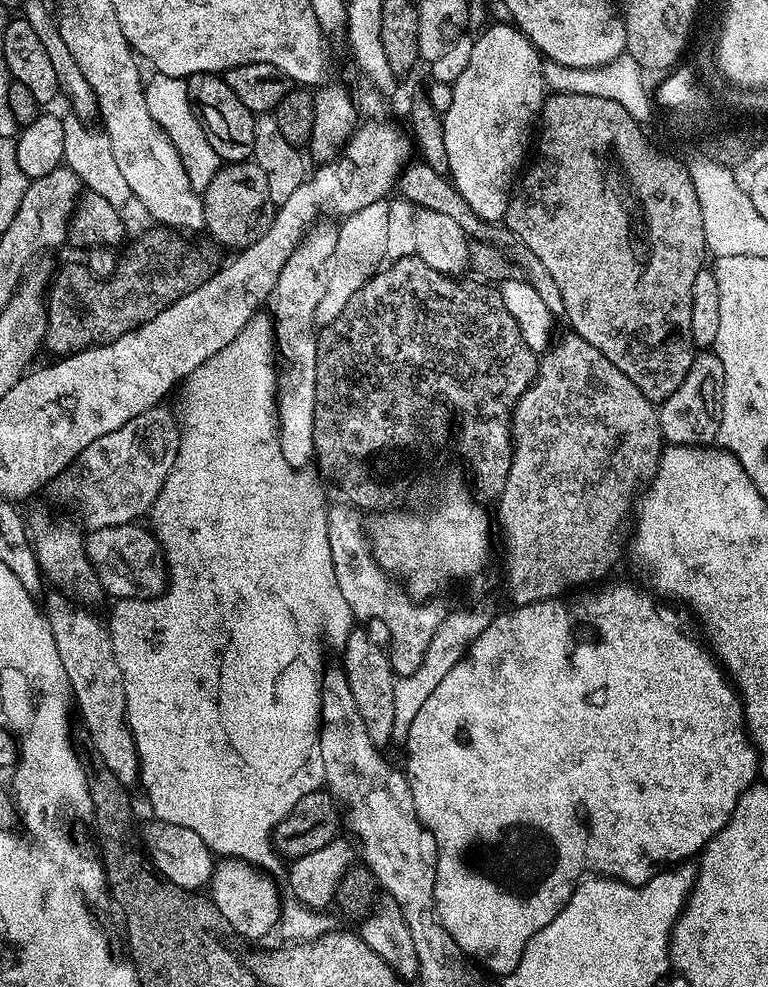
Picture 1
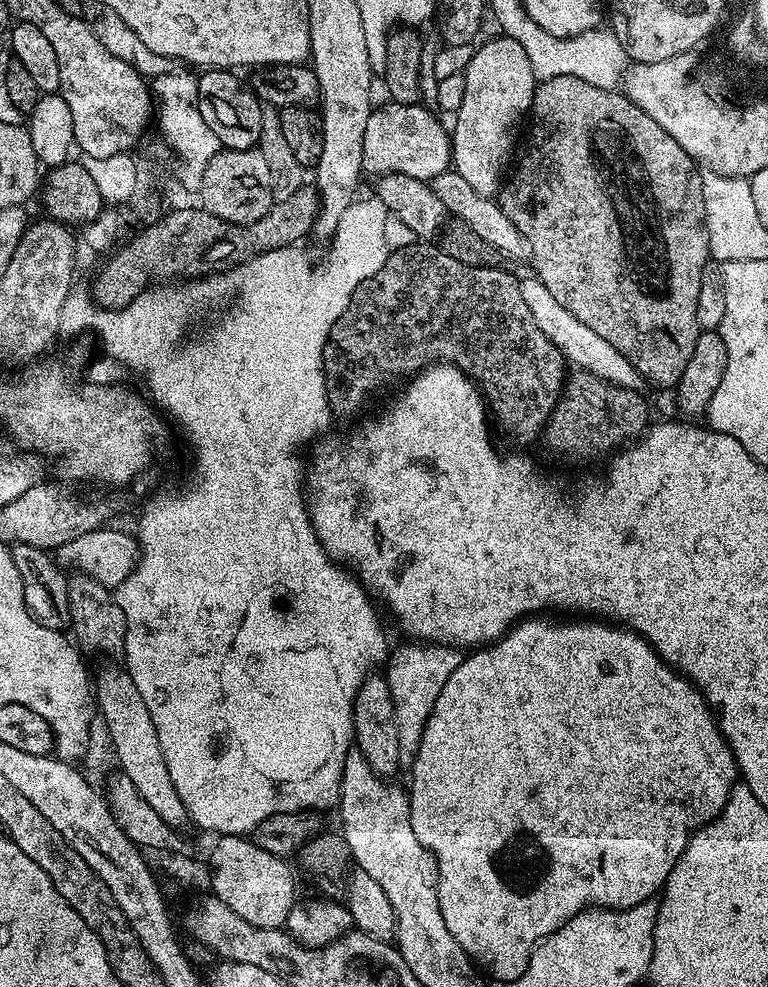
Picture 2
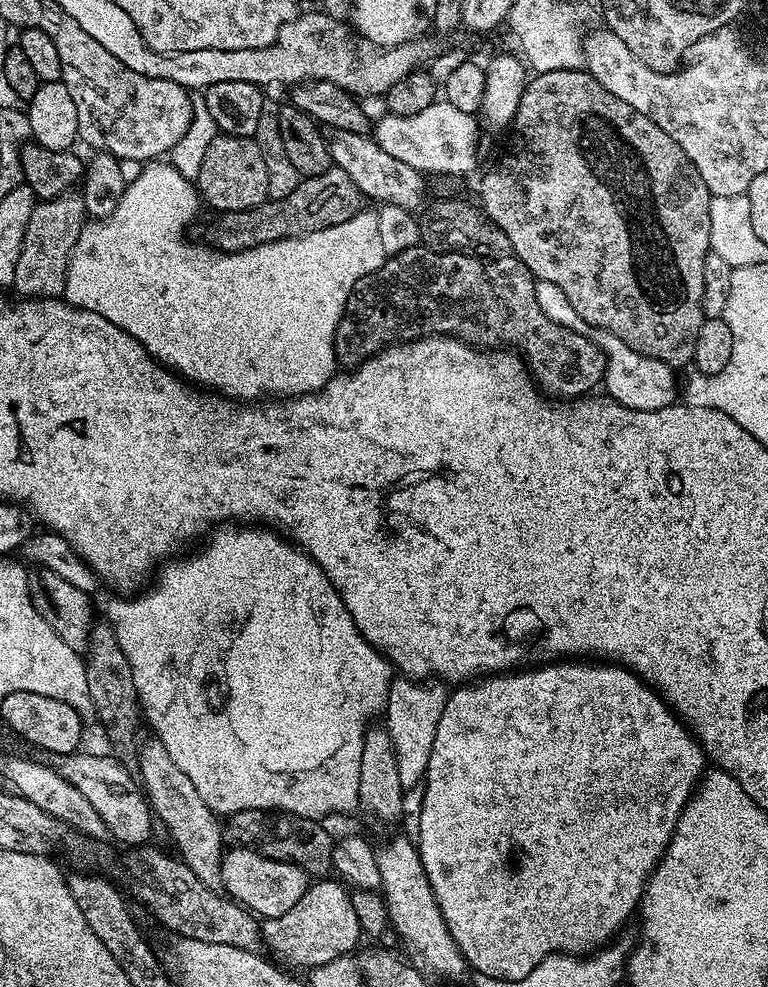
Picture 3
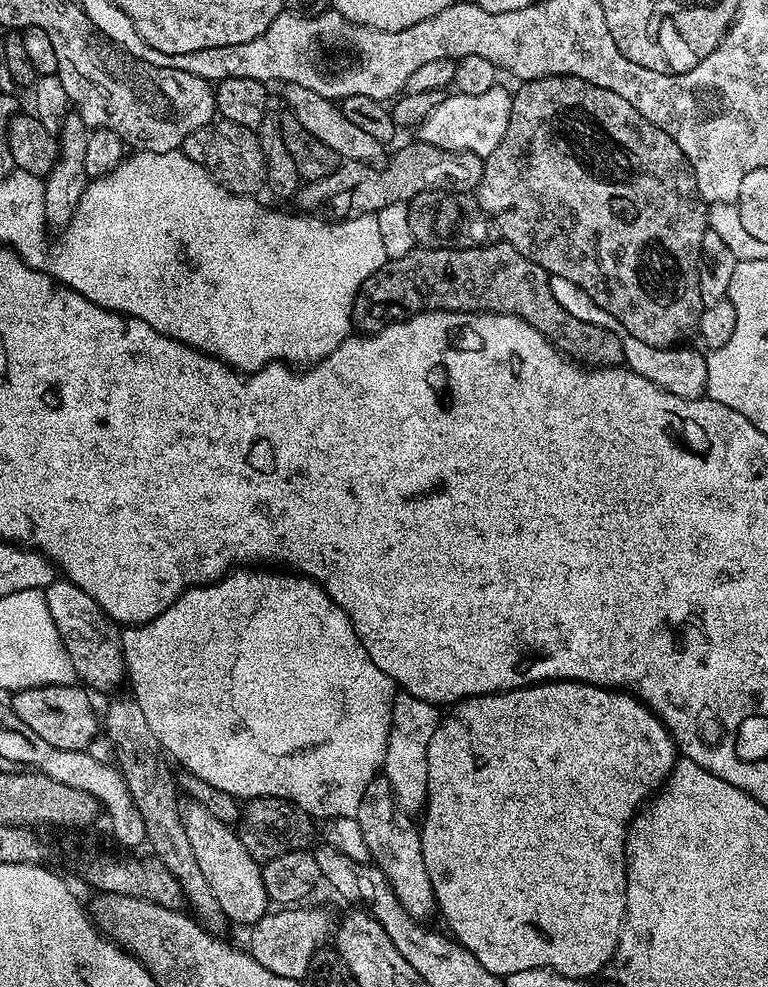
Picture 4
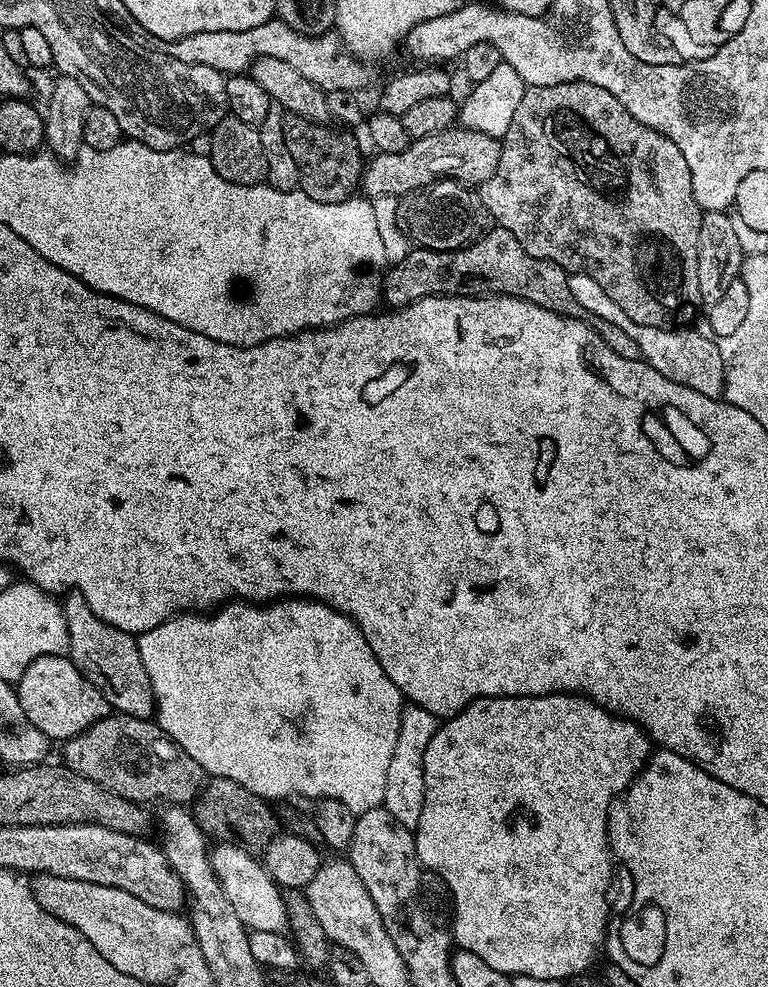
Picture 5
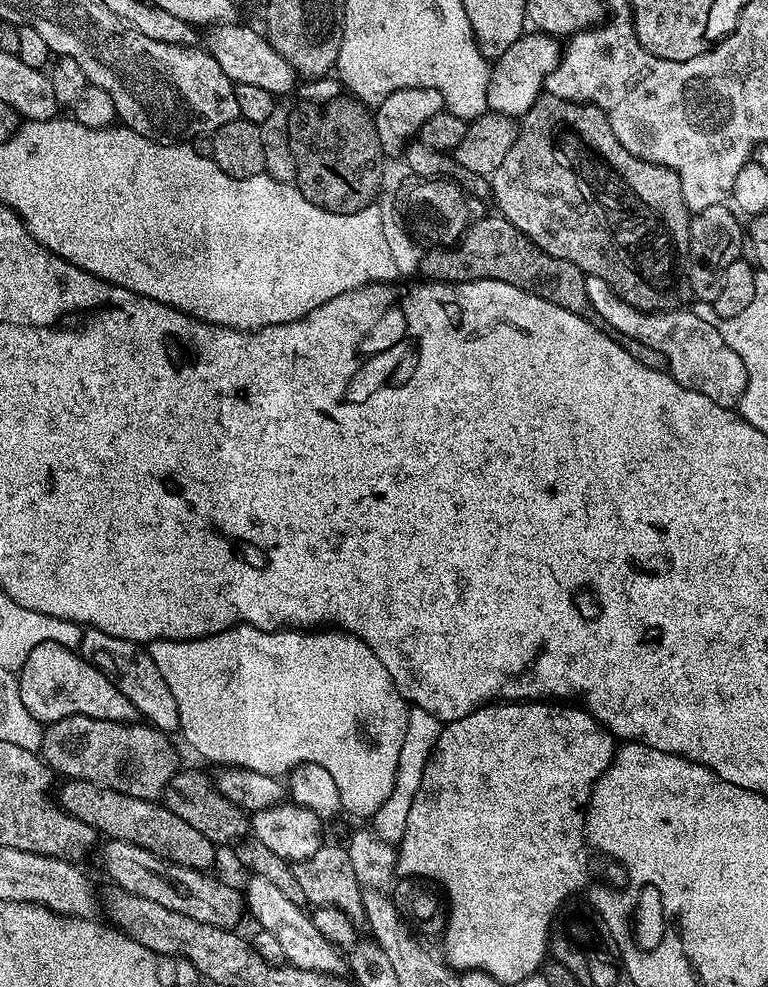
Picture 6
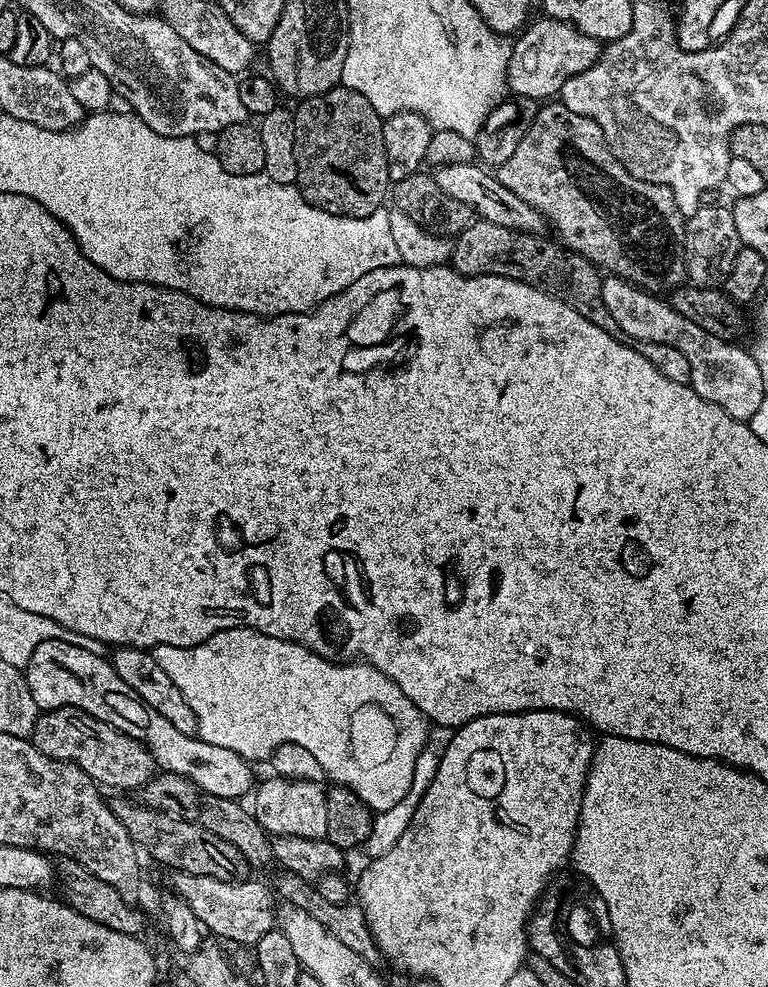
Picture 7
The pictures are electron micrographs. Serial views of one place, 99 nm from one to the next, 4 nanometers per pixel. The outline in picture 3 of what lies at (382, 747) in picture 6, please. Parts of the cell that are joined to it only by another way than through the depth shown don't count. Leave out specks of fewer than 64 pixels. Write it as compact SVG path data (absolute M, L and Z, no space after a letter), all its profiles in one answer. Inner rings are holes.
M220 526L207 540L208 545L201 552L184 556L181 560L169 559L159 569L160 577L149 592L141 591L136 594L141 596L120 598L124 600L116 600L112 604L110 623L116 631L122 654L126 654L126 662L130 662L130 674L134 678L136 696L140 700L147 727L149 724L153 728L151 731L154 736L165 744L170 758L194 782L199 797L217 817L227 818L242 810L267 813L268 808L273 808L276 814L323 821L324 816L331 812L354 811L360 804L358 774L362 774L364 733L375 721L372 719L385 711L394 679L392 665L379 648L370 646L370 642L362 638L358 626L354 626L354 618L350 618L330 578L326 578L326 574L308 557L307 552L303 552L281 533L261 530L256 526Z

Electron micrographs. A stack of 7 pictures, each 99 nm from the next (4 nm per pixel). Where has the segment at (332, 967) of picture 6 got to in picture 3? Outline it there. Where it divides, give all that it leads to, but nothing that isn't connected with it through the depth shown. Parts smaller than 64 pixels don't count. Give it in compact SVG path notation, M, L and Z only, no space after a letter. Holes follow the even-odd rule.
M155 736L139 745L138 776L148 797L149 805L155 817L166 826L173 842L176 844L175 851L179 859L194 871L202 882L212 887L221 885L221 864L223 862L224 830L219 822L216 813L212 812L202 798L199 797L198 790L194 788L194 782L190 781L185 773L170 758L165 744Z

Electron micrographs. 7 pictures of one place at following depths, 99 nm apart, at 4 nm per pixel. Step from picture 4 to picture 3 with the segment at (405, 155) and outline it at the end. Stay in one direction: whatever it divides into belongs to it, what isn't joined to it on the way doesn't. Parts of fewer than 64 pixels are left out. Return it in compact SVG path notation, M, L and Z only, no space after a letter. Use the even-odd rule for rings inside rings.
M333 166L322 174L301 179L300 184L294 186L294 191L286 194L286 198L267 199L250 210L217 215L217 220L205 230L203 239L221 252L241 252L266 242L305 236L338 226L357 216L365 204L366 197L358 190L358 186L354 186L354 182L350 182L350 174Z

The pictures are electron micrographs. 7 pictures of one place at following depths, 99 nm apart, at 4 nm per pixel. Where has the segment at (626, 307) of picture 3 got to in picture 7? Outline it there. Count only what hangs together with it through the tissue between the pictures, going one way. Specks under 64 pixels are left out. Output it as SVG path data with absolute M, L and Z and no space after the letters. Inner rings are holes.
M559 102L545 103L537 111L534 122L526 130L522 142L518 142L518 150L514 150L514 154L510 154L510 158L506 158L506 162L495 169L494 175L497 180L502 182L502 186L506 186L506 190L514 190L514 194L518 194L518 198L522 198L522 202L534 206L534 210L538 210L544 215L545 221L550 225L550 228L557 232L555 235L558 237L559 243L563 244L571 252L576 252L579 256L585 256L588 261L605 273L621 276L623 280L628 280L631 284L635 284L636 287L643 288L644 291L653 294L671 293L685 283L684 226L686 218L682 214L682 210L678 210L678 202L674 198L674 194L666 186L655 184L654 182L646 182L645 180L636 180L632 177L622 166L622 162L618 162L618 158L614 158L614 154L598 126L598 122L594 122L590 117L574 114L574 110L570 110L566 105Z

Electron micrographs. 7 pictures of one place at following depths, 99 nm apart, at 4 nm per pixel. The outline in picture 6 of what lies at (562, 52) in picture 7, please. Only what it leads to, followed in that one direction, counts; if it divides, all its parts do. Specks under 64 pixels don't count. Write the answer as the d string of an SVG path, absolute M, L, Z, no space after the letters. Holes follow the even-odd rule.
M539 30L529 31L521 36L506 54L495 57L491 65L492 73L488 83L488 107L501 112L503 116L519 118L527 114L530 106L540 99L544 88L544 78L558 66L562 55L562 44L557 37L549 36Z

